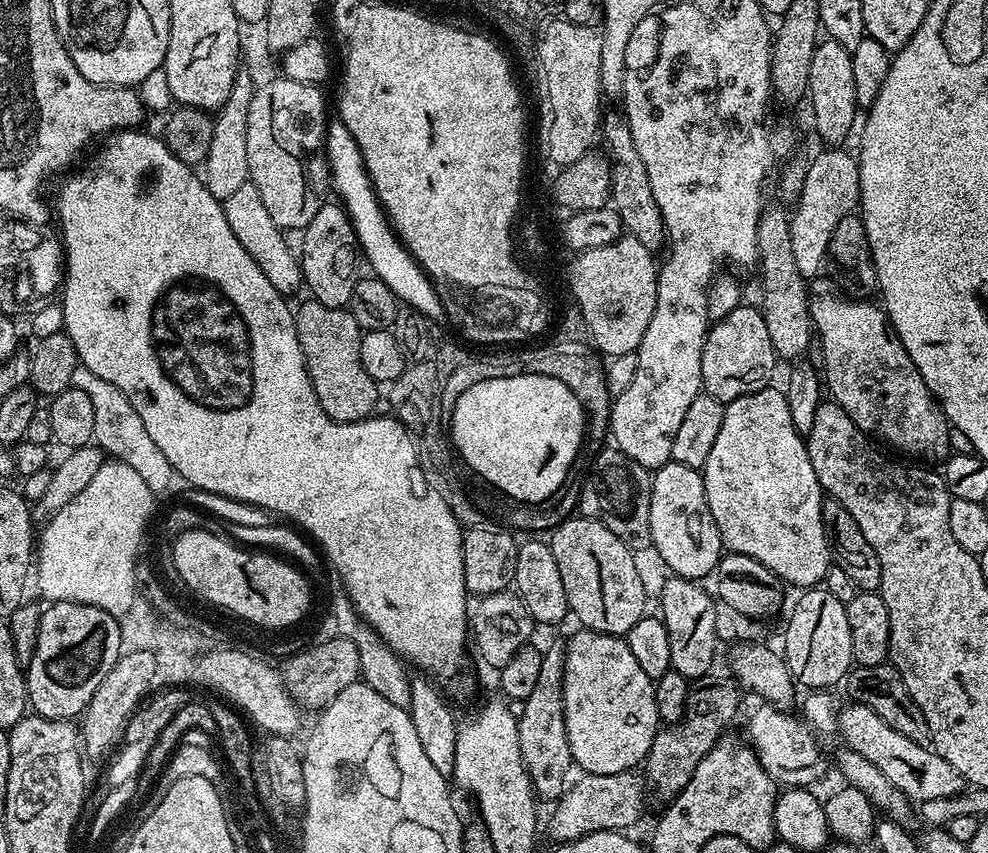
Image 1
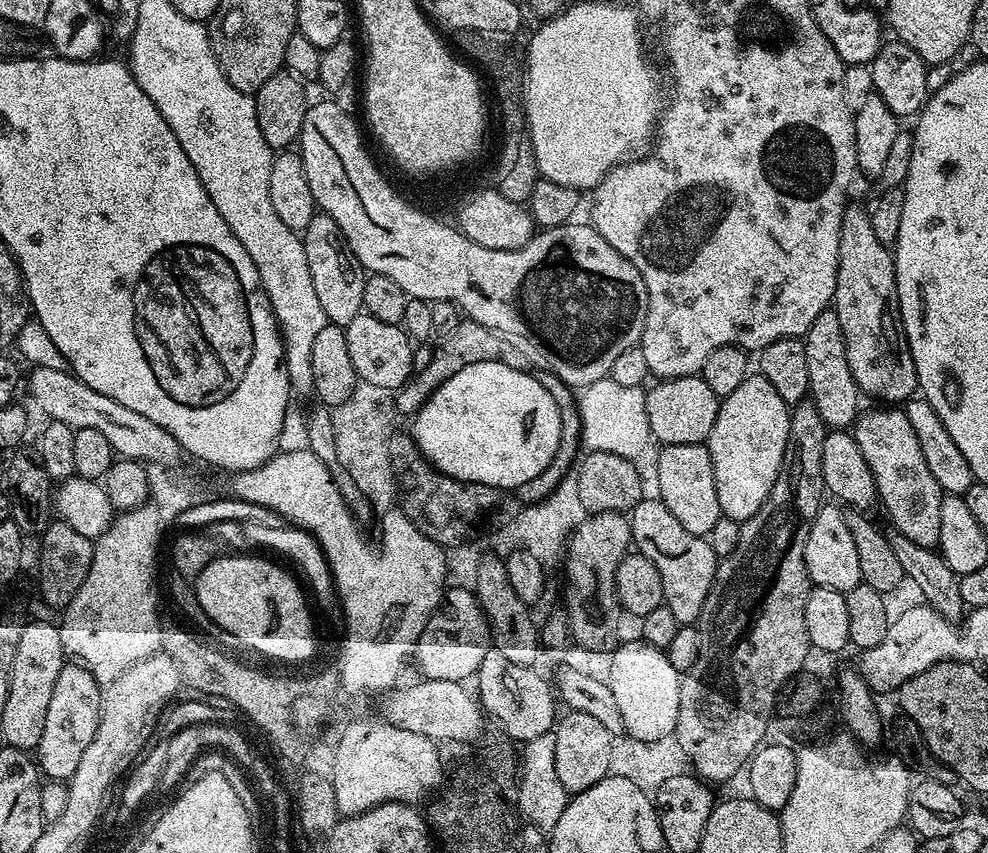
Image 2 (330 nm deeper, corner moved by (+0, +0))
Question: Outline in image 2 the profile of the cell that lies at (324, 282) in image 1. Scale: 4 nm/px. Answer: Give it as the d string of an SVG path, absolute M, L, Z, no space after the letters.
M317 214L310 226L302 233L306 250L306 266L310 266L310 279L318 293L318 303L326 314L329 324L345 325L354 322L359 312L364 311L364 281L366 269L358 262L354 250L346 242L338 222L334 218Z

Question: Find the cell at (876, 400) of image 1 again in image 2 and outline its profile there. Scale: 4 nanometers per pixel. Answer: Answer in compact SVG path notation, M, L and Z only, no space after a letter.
M849 203L844 209L844 221L840 227L838 242L838 282L834 297L834 309L842 326L842 338L845 339L846 360L850 373L859 391L866 397L873 396L873 401L887 402L896 406L907 402L917 395L918 385L914 358L908 349L908 341L904 338L904 329L900 322L900 299L896 289L896 262L889 245L878 242L874 234L872 217L869 209L859 208Z

